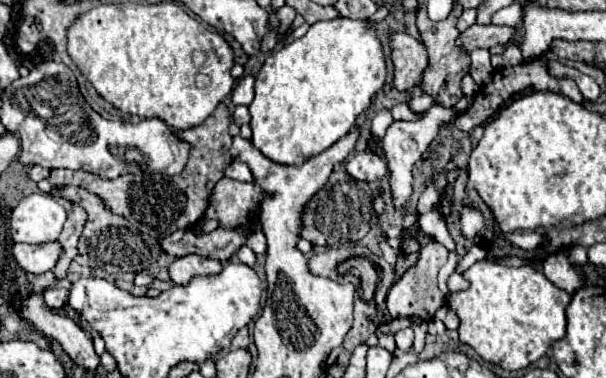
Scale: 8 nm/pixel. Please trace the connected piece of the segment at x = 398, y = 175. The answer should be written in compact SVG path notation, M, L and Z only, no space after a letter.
M433 105L419 121L395 121L387 129L387 135L383 137L383 151L385 151L385 159L387 159L389 187L391 187L395 209L409 209L409 201L411 201L411 193L413 193L413 165L421 159L425 149L439 135L439 129L445 127L447 123L453 123L455 117L457 117L457 113L453 107Z

